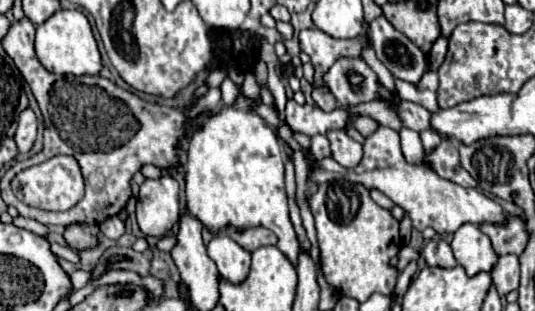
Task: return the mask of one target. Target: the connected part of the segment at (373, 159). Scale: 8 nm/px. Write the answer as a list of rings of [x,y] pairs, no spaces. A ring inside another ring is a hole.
[[[386,126],[378,128],[372,136],[364,140],[364,160],[356,168],[346,170],[344,166],[336,164],[336,160],[332,158],[324,158],[320,160],[320,164],[312,164],[312,160],[308,160],[308,150],[304,150],[304,154],[310,168],[308,178],[312,180],[312,184],[322,184],[330,180],[348,180],[348,182],[364,184],[368,190],[376,188],[382,194],[386,194],[394,204],[398,204],[404,212],[408,212],[416,230],[424,230],[432,226],[438,234],[446,234],[446,232],[456,232],[466,222],[500,224],[506,220],[504,210],[494,200],[478,192],[476,188],[464,188],[460,184],[444,180],[428,164],[418,164],[418,166],[408,164],[400,150],[398,132]]]

